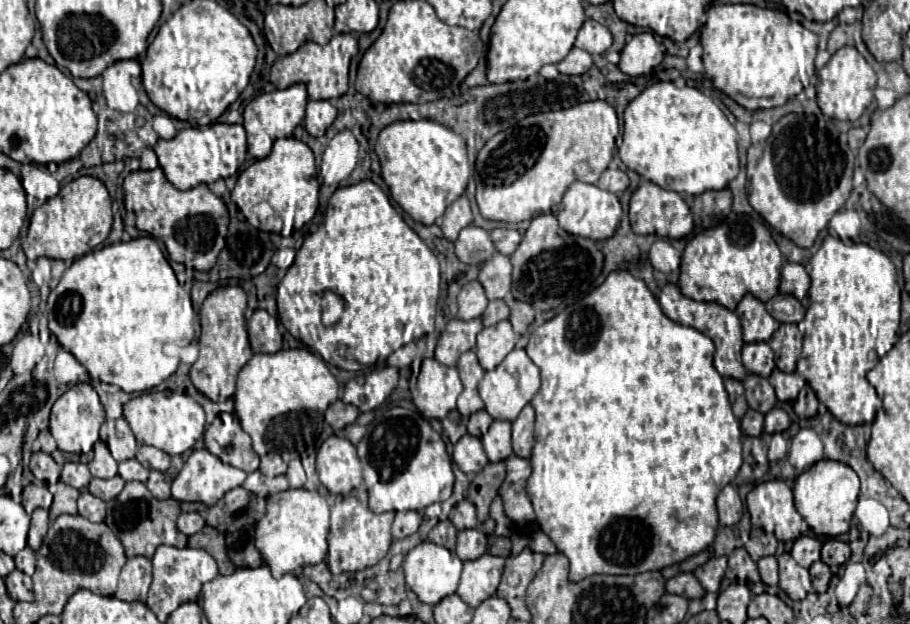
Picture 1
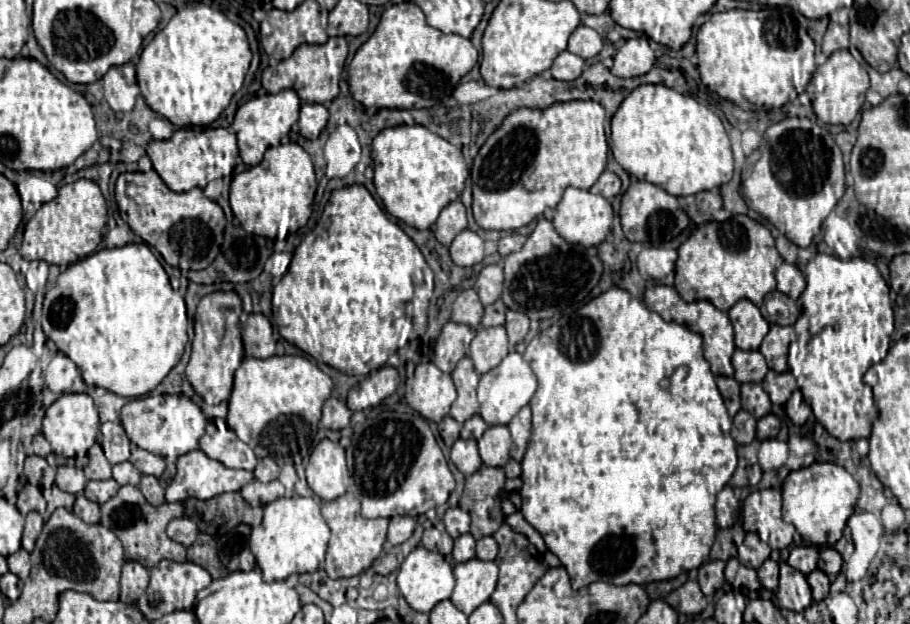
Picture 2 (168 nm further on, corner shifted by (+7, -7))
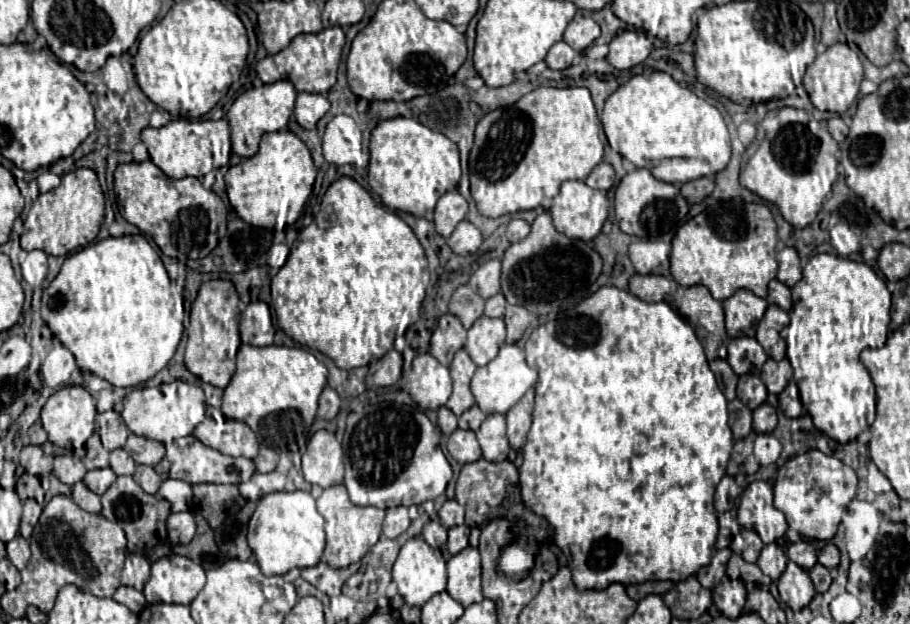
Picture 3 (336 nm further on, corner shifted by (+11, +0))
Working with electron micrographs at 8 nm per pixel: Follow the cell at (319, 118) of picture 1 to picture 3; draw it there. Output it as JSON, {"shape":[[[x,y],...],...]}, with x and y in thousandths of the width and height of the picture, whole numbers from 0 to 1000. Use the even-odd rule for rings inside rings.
{"shape":[[[329,149],[324,162],[324,188],[333,207],[346,207],[348,194],[362,178],[362,162],[348,149]]]}

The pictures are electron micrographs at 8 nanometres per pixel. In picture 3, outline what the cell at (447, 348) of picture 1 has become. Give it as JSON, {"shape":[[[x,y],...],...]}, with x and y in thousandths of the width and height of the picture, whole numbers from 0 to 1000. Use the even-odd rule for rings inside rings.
{"shape":[[[489,502],[482,511],[480,527],[476,530],[471,566],[480,579],[485,579],[485,585],[493,588],[498,579],[498,569],[511,553],[511,540],[513,540],[513,527],[507,521],[507,514],[500,505]]]}

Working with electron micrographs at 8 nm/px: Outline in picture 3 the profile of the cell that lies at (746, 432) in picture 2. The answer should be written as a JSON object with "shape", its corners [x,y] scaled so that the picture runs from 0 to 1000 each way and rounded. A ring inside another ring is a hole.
{"shape":[[[812,639],[801,646],[801,684],[808,704],[819,704],[825,694],[825,655]]]}

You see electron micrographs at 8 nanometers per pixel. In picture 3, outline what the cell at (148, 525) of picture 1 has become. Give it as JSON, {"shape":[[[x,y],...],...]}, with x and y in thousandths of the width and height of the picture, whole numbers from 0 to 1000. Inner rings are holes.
{"shape":[[[129,764],[129,771],[111,793],[111,809],[113,819],[111,825],[129,841],[140,857],[140,883],[151,886],[157,893],[164,893],[170,877],[184,870],[184,848],[181,848],[181,832],[188,822],[188,806],[175,793],[164,793],[159,790],[146,764]]]}

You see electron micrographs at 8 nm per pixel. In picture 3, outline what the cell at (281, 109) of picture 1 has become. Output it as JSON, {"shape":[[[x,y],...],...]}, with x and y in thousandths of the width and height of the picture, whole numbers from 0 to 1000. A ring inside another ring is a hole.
{"shape":[[[304,130],[298,136],[267,146],[249,181],[249,194],[254,204],[254,242],[263,252],[278,252],[285,239],[285,226],[289,213],[309,210],[315,204],[315,194],[322,184],[324,155],[326,155],[326,146],[322,143],[322,136],[318,136],[318,130]]]}

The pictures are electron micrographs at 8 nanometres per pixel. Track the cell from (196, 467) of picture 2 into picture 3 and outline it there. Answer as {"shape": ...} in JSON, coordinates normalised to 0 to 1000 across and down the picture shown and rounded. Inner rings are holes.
{"shape":[[[199,700],[199,707],[190,707],[184,713],[184,736],[188,742],[186,764],[203,771],[208,777],[216,774],[267,774],[280,758],[280,745],[269,732],[249,732],[227,713],[223,713],[216,700]]]}

